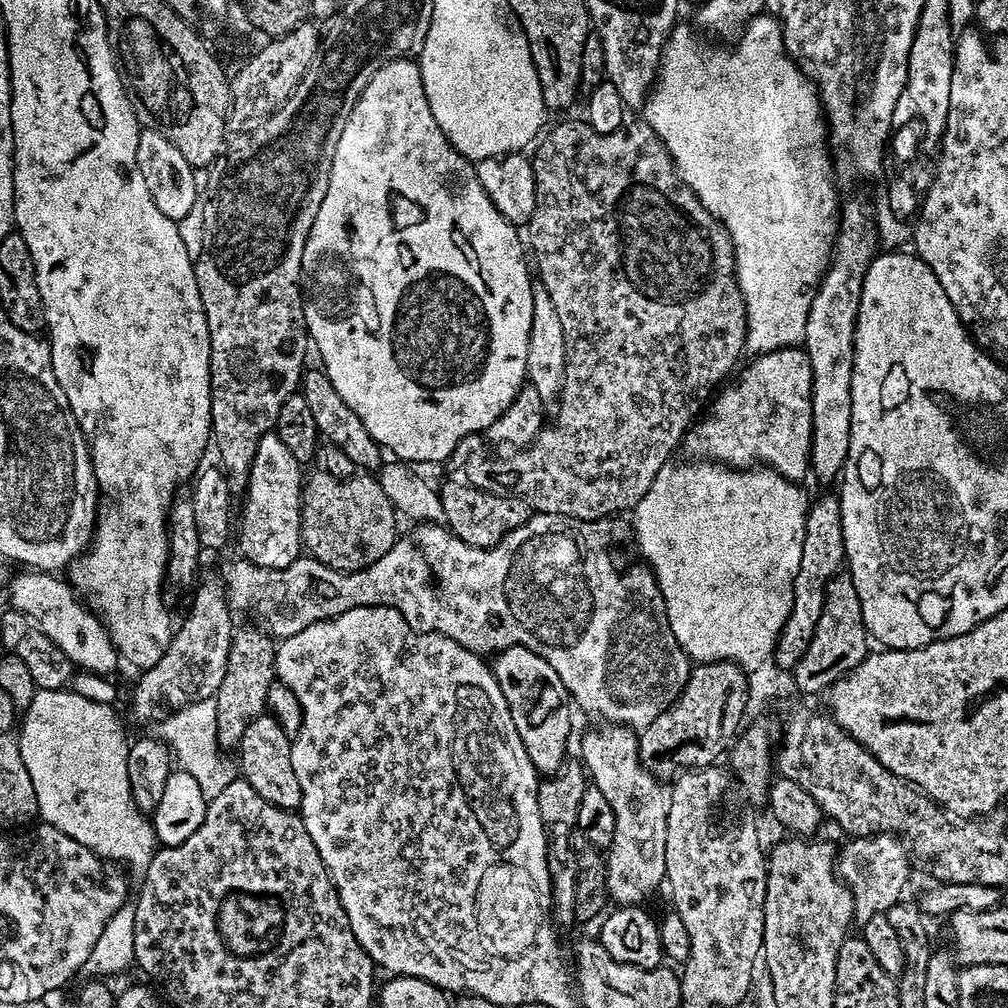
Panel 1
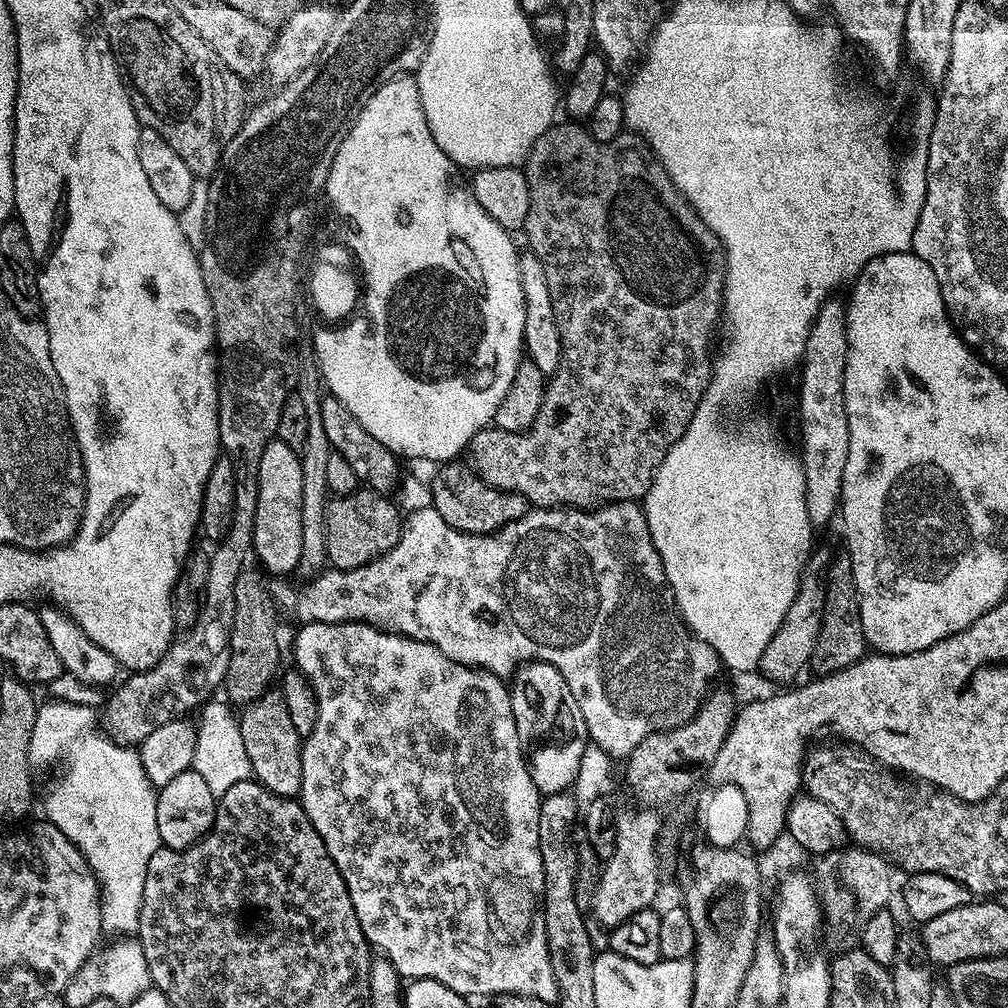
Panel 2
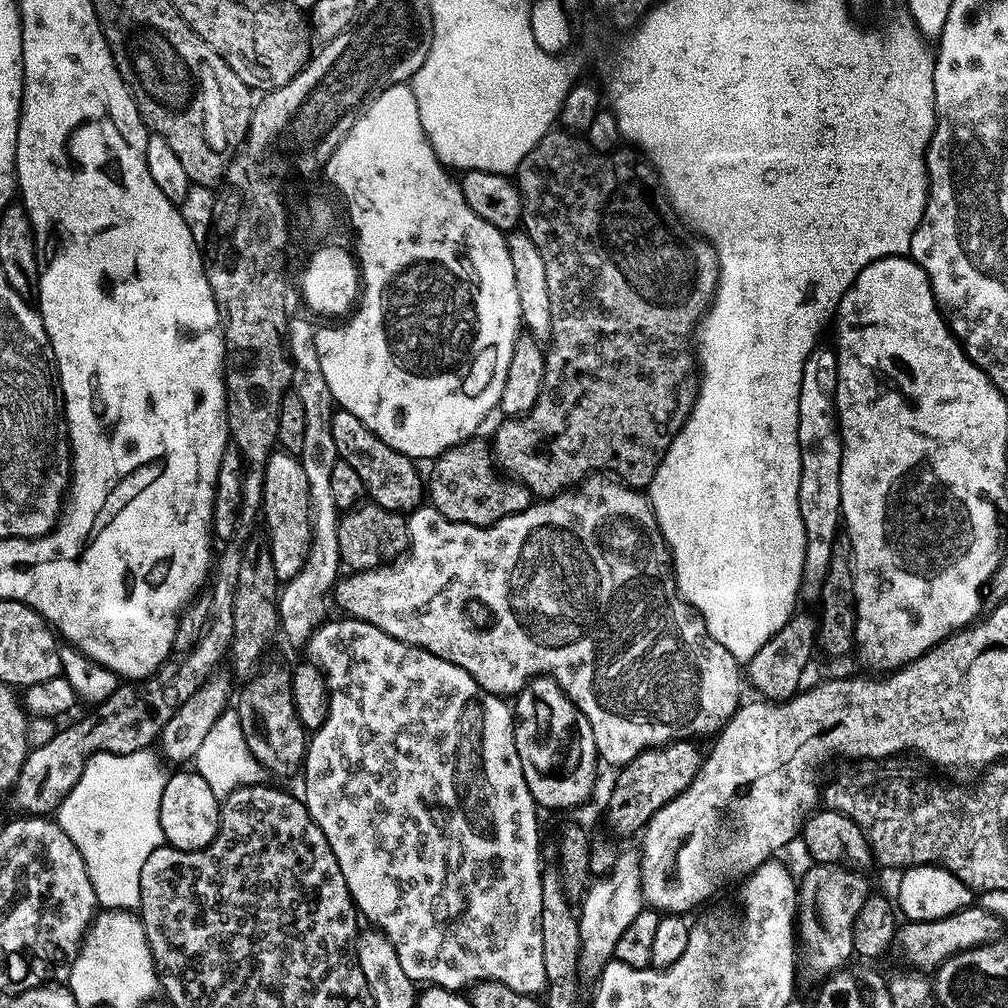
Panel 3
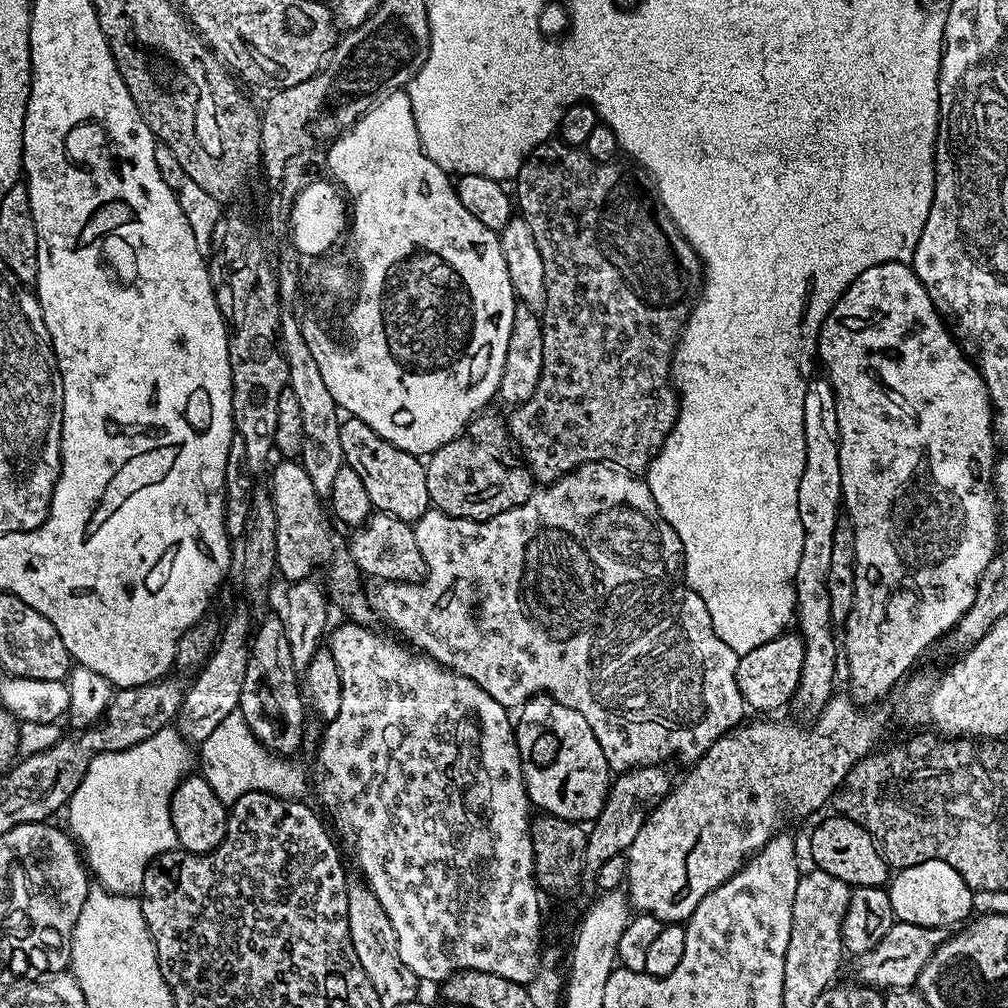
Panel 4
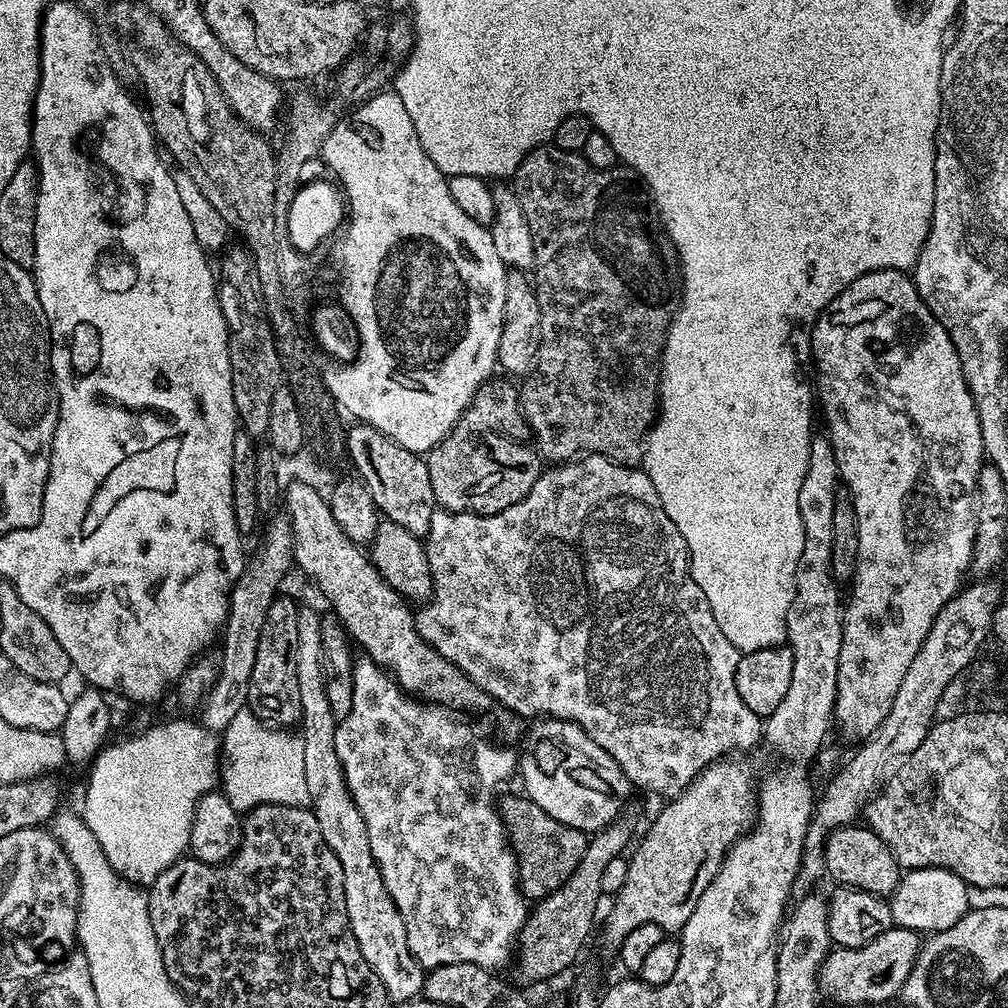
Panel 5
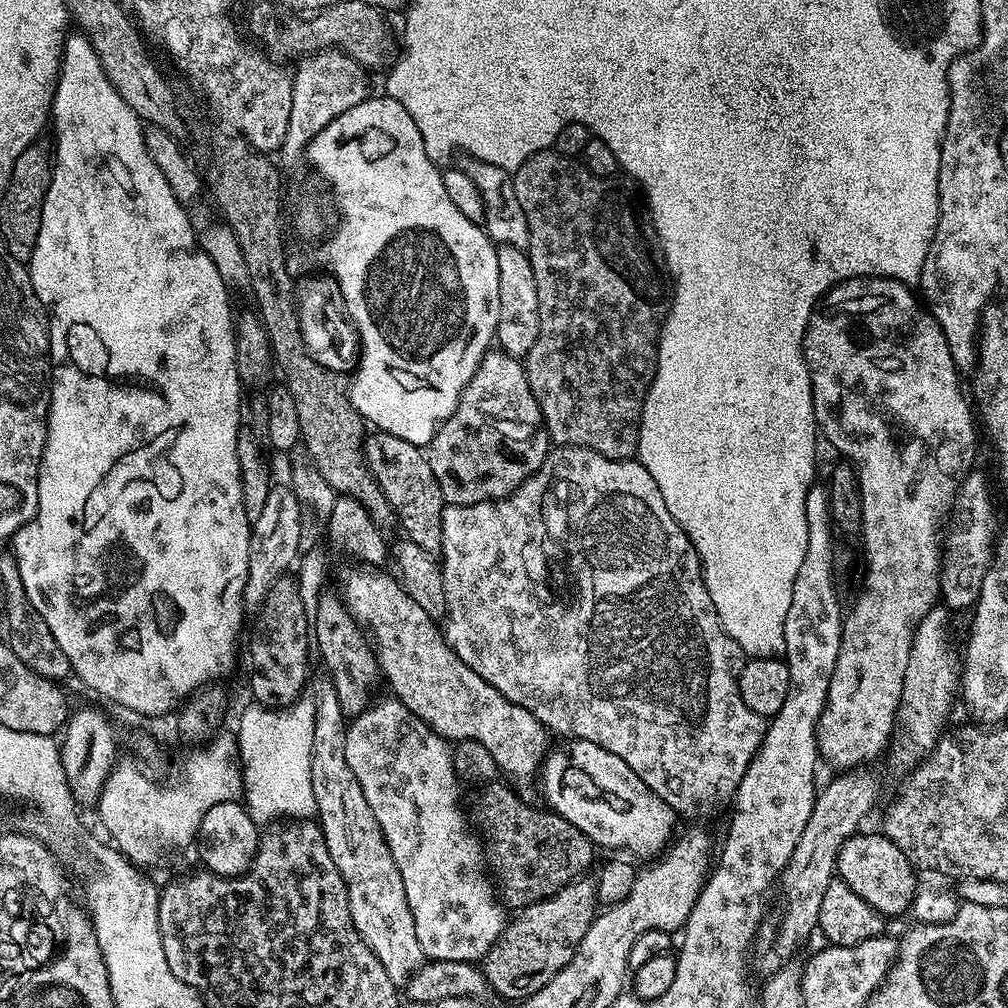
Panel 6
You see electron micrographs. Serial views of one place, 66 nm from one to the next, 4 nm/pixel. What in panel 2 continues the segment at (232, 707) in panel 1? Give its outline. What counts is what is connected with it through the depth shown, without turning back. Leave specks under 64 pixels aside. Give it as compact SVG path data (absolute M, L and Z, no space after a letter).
M251 570L241 572L234 586L234 626L230 634L230 666L226 670L222 685L222 692L225 692L223 695L227 703L232 706L253 704L259 696L269 691L271 684L268 683L272 679L273 683L281 671L280 640L276 637L278 606L272 599L269 585L267 583L264 585L265 577L259 571L256 572Z

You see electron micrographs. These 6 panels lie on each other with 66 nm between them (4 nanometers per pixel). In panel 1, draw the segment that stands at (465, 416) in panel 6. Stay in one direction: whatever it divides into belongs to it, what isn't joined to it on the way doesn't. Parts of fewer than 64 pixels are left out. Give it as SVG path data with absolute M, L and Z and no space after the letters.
M455 479L439 485L438 491L444 511L443 523L448 531L453 532L462 542L479 548L492 548L498 542L502 542L506 534L518 530L518 526L527 522L530 509L522 498L490 494L478 490L473 484L464 483L463 479Z

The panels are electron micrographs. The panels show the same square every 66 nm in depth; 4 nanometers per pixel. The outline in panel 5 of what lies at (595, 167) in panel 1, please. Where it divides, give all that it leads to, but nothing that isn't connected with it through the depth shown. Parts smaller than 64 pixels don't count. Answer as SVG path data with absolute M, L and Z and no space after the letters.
M555 146L536 148L518 166L514 177L514 191L522 210L526 210L526 222L530 222L530 238L534 238L534 287L538 298L538 310L542 310L542 346L538 350L536 371L527 377L528 385L522 388L524 418L532 430L534 443L543 459L553 465L563 464L581 456L604 456L615 464L636 466L644 459L646 437L652 430L658 415L660 402L660 362L664 359L664 343L673 318L682 303L684 275L680 272L680 258L672 246L672 239L660 220L660 212L652 201L646 182L627 166L598 170L586 162L578 152L567 152Z

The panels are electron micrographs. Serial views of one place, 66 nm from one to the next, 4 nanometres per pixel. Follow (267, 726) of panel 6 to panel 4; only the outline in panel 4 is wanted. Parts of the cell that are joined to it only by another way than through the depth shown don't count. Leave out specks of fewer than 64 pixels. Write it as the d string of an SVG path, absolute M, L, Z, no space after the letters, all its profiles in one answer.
M238 710L232 712L230 718L226 718L198 748L198 764L204 767L202 775L226 806L236 804L247 792L265 792L284 800L300 800L308 784L304 781L303 770L295 768L292 763L291 759L264 748L262 742L254 738L250 726L246 726L246 718L242 718Z

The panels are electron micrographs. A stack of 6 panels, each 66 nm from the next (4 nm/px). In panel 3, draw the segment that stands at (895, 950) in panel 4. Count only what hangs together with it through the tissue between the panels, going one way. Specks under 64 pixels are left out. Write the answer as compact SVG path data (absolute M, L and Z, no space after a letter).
M969 906L960 912L950 914L936 921L907 921L899 925L894 937L895 947L909 960L916 970L935 970L942 962L946 962L954 954L977 948L983 944L993 944L1005 935L1005 921L999 920L994 914L982 910L979 906Z

